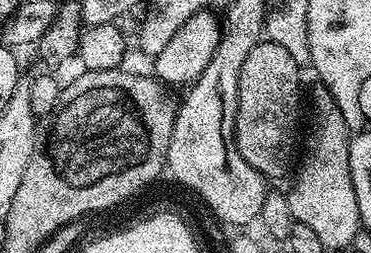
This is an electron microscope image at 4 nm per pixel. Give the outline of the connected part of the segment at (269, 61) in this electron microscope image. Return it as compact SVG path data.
M267 38L262 39L255 50L251 50L251 54L247 54L247 62L243 62L243 70L239 70L239 98L233 127L233 145L239 150L243 162L247 162L247 166L266 178L281 176L295 164L295 153L299 148L297 127L301 124L301 72L295 58L291 58L291 54L283 50L283 46Z

